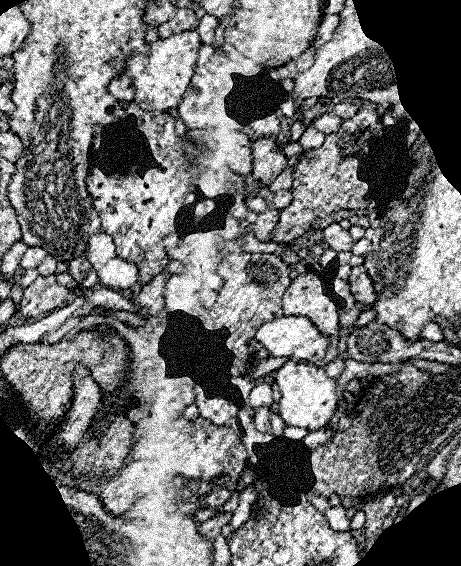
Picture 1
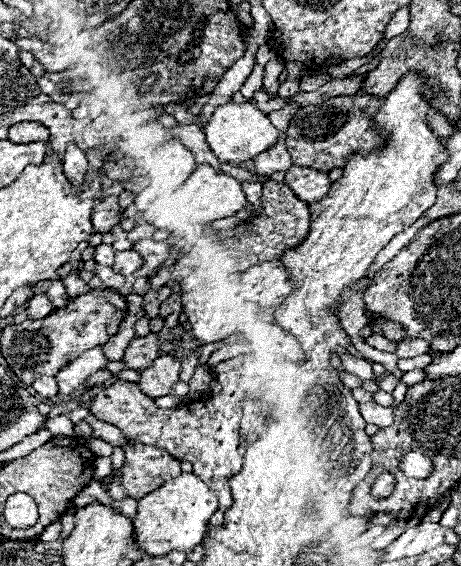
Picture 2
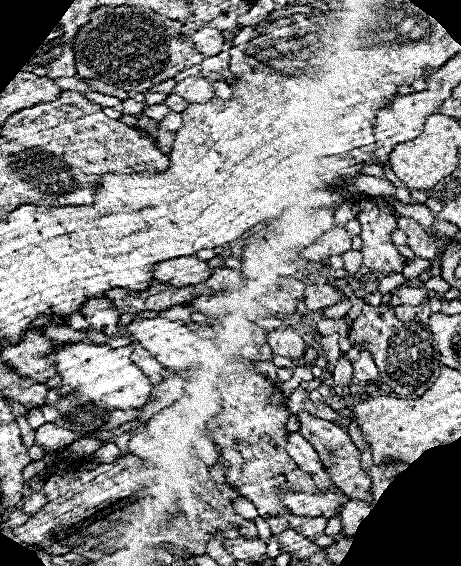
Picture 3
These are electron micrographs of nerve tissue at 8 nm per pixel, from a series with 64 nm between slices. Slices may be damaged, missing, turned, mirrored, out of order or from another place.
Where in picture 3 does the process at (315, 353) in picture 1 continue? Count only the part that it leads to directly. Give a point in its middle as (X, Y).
(172, 343)

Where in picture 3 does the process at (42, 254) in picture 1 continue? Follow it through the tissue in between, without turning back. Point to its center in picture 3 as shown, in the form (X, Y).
(195, 89)

